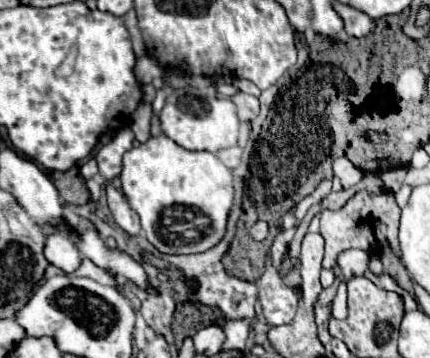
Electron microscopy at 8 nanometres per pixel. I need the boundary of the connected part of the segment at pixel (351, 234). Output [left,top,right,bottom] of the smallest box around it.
[321,191,401,273]

